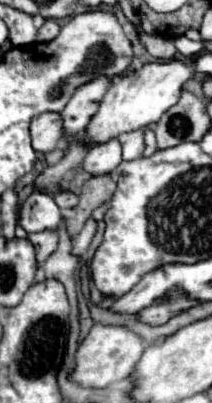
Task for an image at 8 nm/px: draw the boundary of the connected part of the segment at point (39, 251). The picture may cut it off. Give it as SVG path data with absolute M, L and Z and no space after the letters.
M42 231L42 233L30 233L28 241L34 245L36 251L36 261L42 265L50 253L56 251L58 247L58 235L56 231Z

